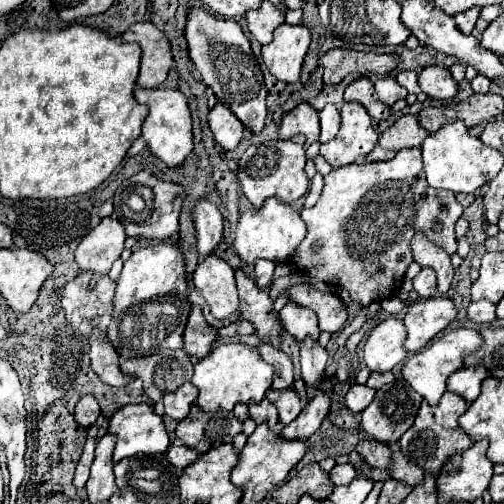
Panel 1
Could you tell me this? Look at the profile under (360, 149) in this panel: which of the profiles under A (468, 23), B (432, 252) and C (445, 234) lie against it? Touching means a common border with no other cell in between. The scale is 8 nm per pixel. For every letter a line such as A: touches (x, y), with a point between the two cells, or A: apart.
A: apart
B: apart
C: touches (348, 164)

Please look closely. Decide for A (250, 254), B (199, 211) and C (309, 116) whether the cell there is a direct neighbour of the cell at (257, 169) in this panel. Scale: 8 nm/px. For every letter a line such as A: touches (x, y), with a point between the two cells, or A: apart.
A: touches (274, 198)
B: apart
C: touches (293, 136)

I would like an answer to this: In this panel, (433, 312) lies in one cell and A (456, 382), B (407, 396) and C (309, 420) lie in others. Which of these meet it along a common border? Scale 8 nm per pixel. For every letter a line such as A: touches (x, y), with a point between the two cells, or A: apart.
A: apart
B: apart
C: apart

